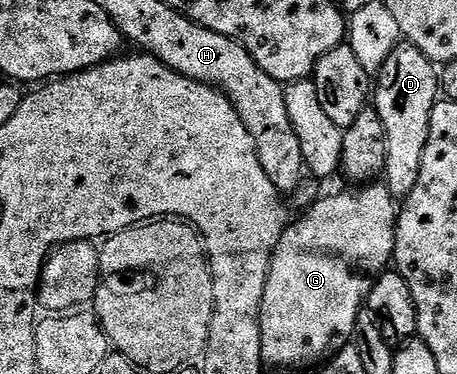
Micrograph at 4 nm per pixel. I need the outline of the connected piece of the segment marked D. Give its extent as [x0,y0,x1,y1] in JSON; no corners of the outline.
[374,42,438,201]

